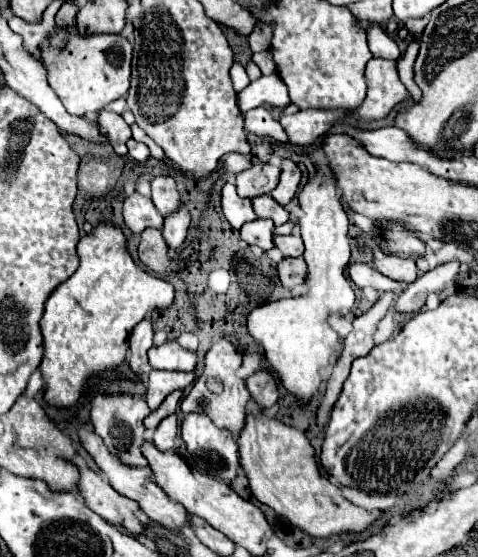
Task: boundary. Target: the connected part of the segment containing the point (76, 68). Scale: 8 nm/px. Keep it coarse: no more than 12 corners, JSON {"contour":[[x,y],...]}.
{"contour":[[50,33],[48,85],[70,115],[102,111],[130,89],[122,35]]}

